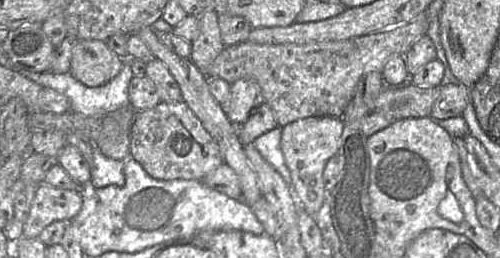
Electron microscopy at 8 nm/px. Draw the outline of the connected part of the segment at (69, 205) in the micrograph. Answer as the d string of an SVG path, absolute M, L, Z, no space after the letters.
M41 183L36 188L22 238L38 238L40 233L54 221L68 223L79 213L83 195L73 190L62 189Z

